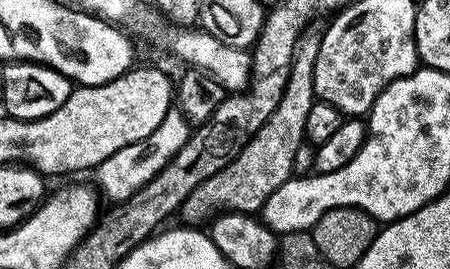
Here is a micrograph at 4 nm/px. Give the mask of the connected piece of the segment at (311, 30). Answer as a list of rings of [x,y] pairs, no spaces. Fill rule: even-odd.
[[[313,23],[305,28],[305,31],[295,44],[294,55],[290,63],[288,82],[282,91],[280,102],[262,123],[262,127],[250,140],[244,144],[242,151],[218,175],[210,175],[186,199],[180,204],[178,217],[181,217],[183,224],[188,227],[203,226],[209,219],[217,216],[221,211],[230,213],[251,213],[259,214],[261,206],[282,183],[286,183],[289,177],[293,176],[294,151],[298,145],[305,140],[304,127],[306,115],[310,115],[310,107],[317,100],[314,91],[314,63],[318,55],[318,48],[321,46],[323,37],[323,26]]]

